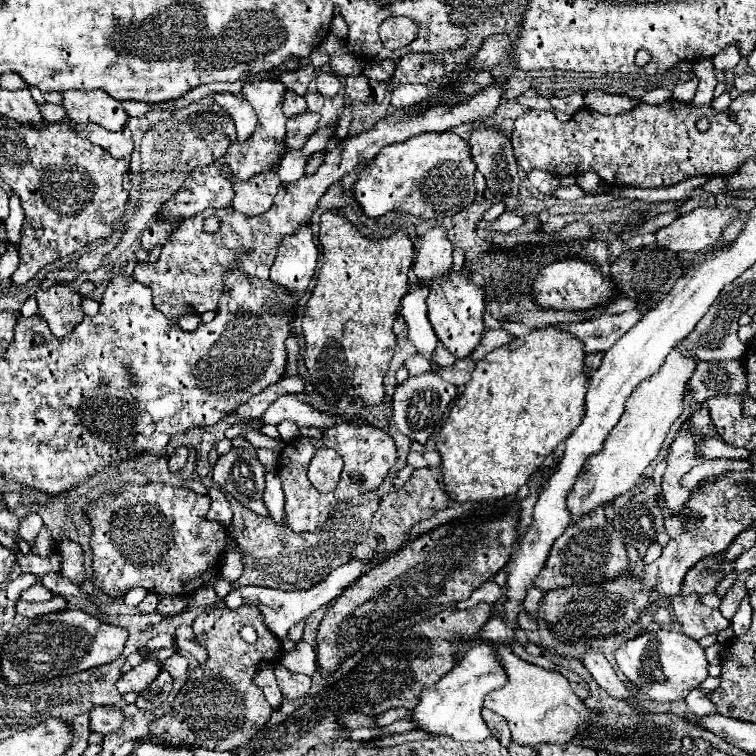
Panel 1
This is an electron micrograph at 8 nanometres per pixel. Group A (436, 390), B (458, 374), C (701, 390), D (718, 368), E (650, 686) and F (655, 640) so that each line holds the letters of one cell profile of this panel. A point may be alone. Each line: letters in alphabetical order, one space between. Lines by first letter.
A
B
C D
E F

